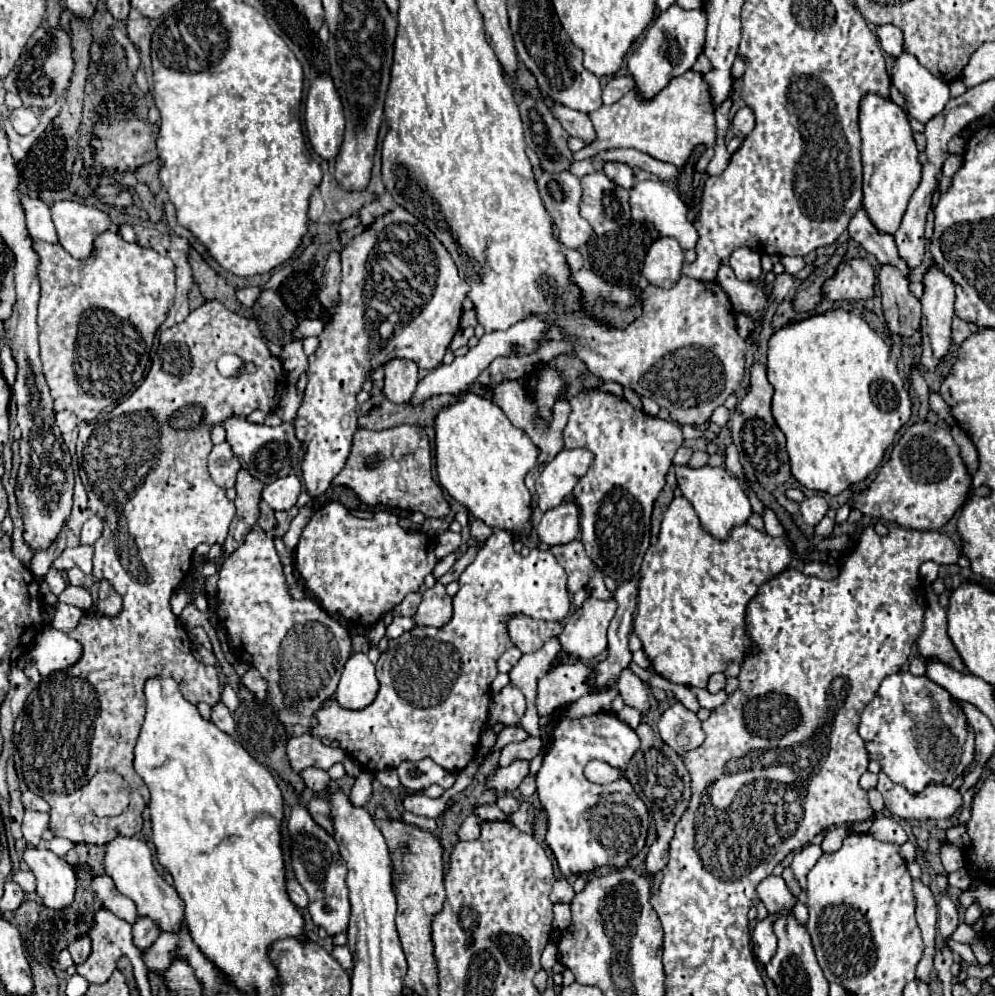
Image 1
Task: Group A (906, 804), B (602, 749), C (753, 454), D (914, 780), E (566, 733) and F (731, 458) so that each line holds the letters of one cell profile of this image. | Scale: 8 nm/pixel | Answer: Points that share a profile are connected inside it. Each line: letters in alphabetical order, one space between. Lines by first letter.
A
B E
C
D
F

